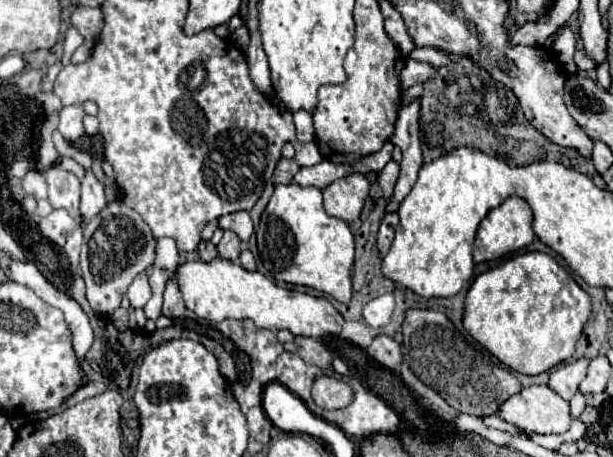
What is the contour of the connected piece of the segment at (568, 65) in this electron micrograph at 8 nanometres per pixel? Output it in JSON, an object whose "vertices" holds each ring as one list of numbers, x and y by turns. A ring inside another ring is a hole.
{"vertices":[[564,25,564,27,560,29,558,39,556,39,554,45,552,45,552,51,554,51,554,55,560,59,564,71,566,71,568,75,574,75,574,73,578,71,578,67,576,67,576,63,574,63,576,37,574,37,574,33,570,31,568,25]]}

